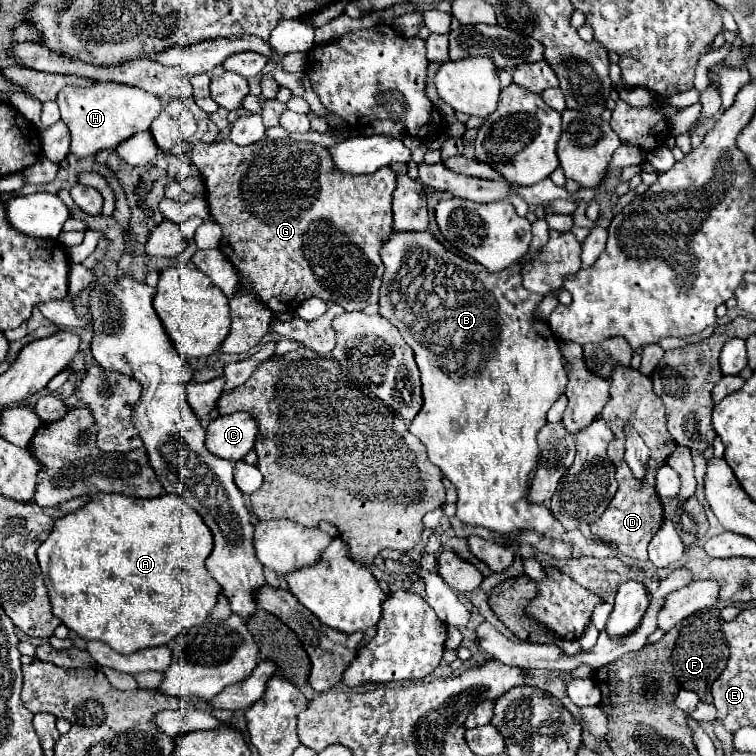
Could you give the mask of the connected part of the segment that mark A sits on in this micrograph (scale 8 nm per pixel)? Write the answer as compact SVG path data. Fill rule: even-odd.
M100 493L84 509L56 519L48 539L38 547L38 563L48 589L52 613L78 637L108 643L118 653L158 647L200 625L216 605L220 585L208 575L204 561L212 551L212 533L202 517L178 495L136 499Z

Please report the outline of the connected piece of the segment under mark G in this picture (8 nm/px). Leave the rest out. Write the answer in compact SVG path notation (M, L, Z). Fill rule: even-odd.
M262 139L260 143L254 145L234 145L232 141L224 143L196 143L192 153L190 153L190 163L196 167L204 181L206 181L206 201L210 207L210 215L214 217L216 223L222 225L222 239L218 249L224 251L228 261L236 267L238 271L238 285L244 291L250 291L260 299L270 311L274 313L286 313L286 311L296 311L304 299L308 297L320 297L324 301L334 301L342 305L346 311L362 311L366 305L378 303L378 289L380 289L380 279L384 273L384 265L380 261L380 247L388 239L392 231L392 191L396 187L396 173L390 167L378 169L372 175L340 175L336 167L332 167L332 159L328 159L328 149L322 145L314 145L308 141L276 141L272 143L270 139Z

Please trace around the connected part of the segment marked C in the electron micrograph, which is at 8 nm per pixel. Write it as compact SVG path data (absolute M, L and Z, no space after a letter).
M250 413L222 415L206 429L206 447L212 455L228 461L242 459L254 447L258 425Z

